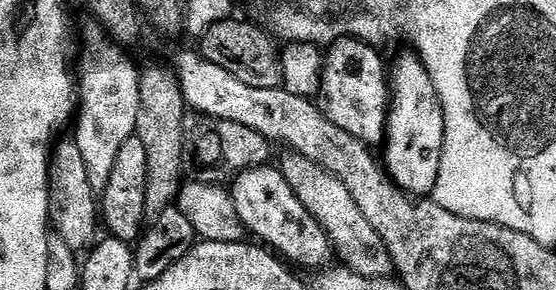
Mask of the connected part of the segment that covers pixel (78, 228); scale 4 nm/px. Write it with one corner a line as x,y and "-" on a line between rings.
74,140
60,141
51,151
51,221
54,233
76,252
87,252
96,245
95,233
101,230
101,206
97,201
97,191
89,184
89,171
85,169
85,160
81,148

